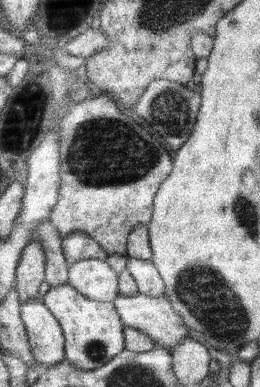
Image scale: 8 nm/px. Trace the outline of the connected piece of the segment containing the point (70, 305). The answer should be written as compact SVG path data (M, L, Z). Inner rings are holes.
M68 284L52 287L42 300L61 323L66 337L65 360L70 365L79 369L94 370L114 360L124 351L124 325L118 309L112 302L93 301Z

